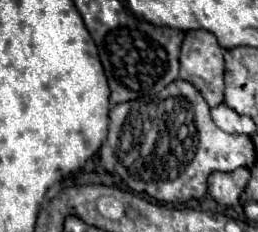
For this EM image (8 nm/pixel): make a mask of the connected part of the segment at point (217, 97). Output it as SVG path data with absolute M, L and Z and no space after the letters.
M195 29L185 35L181 47L179 77L189 81L213 107L223 101L223 47L215 35Z

